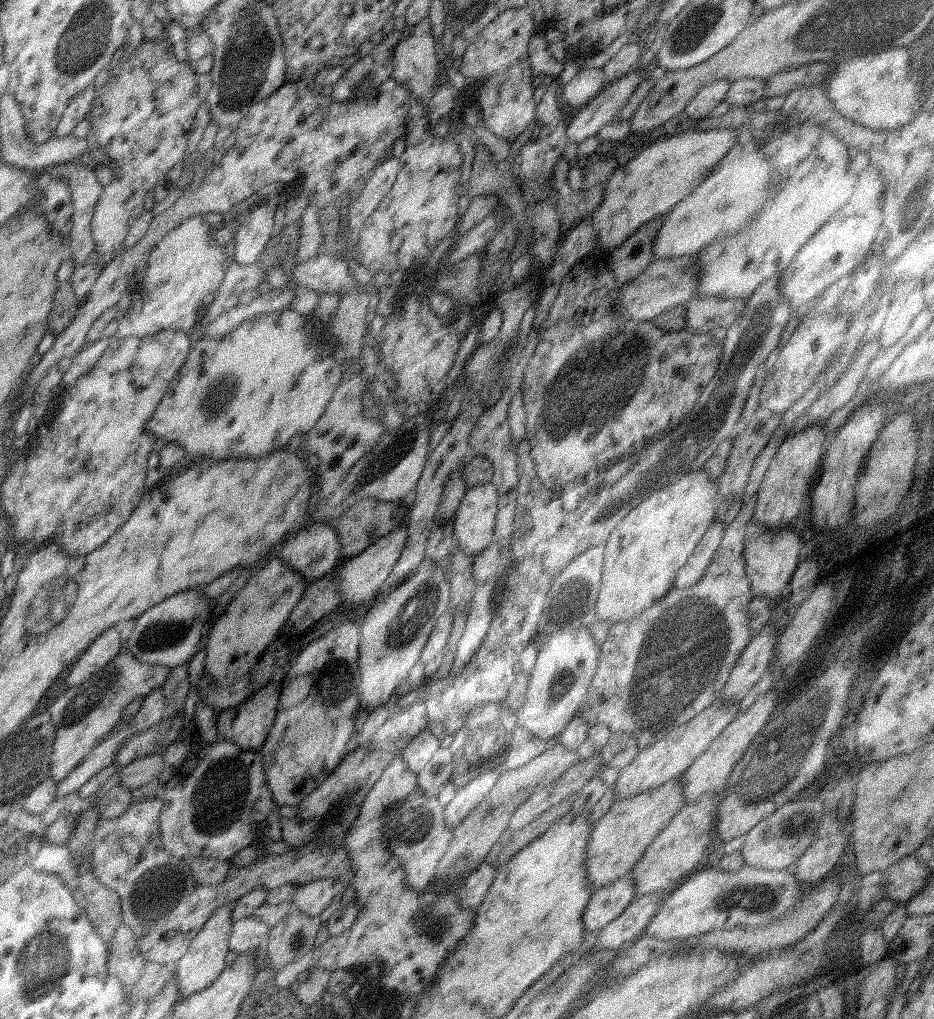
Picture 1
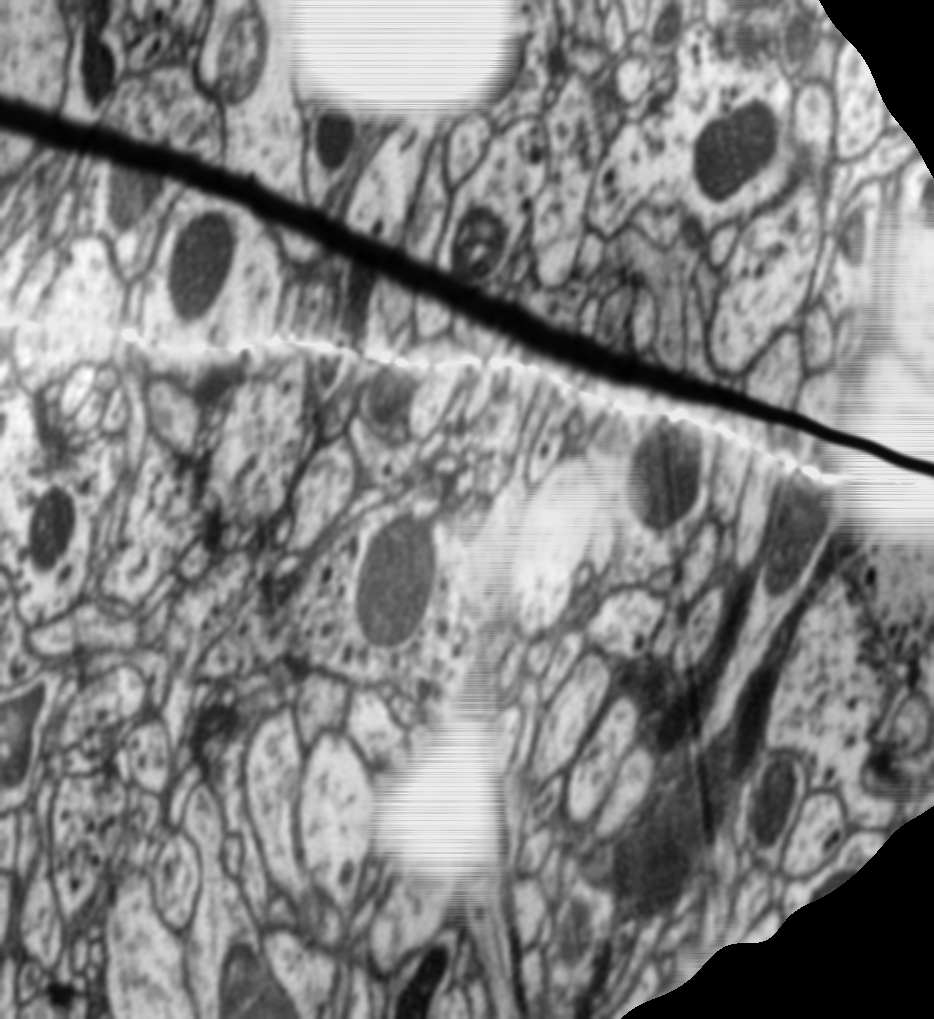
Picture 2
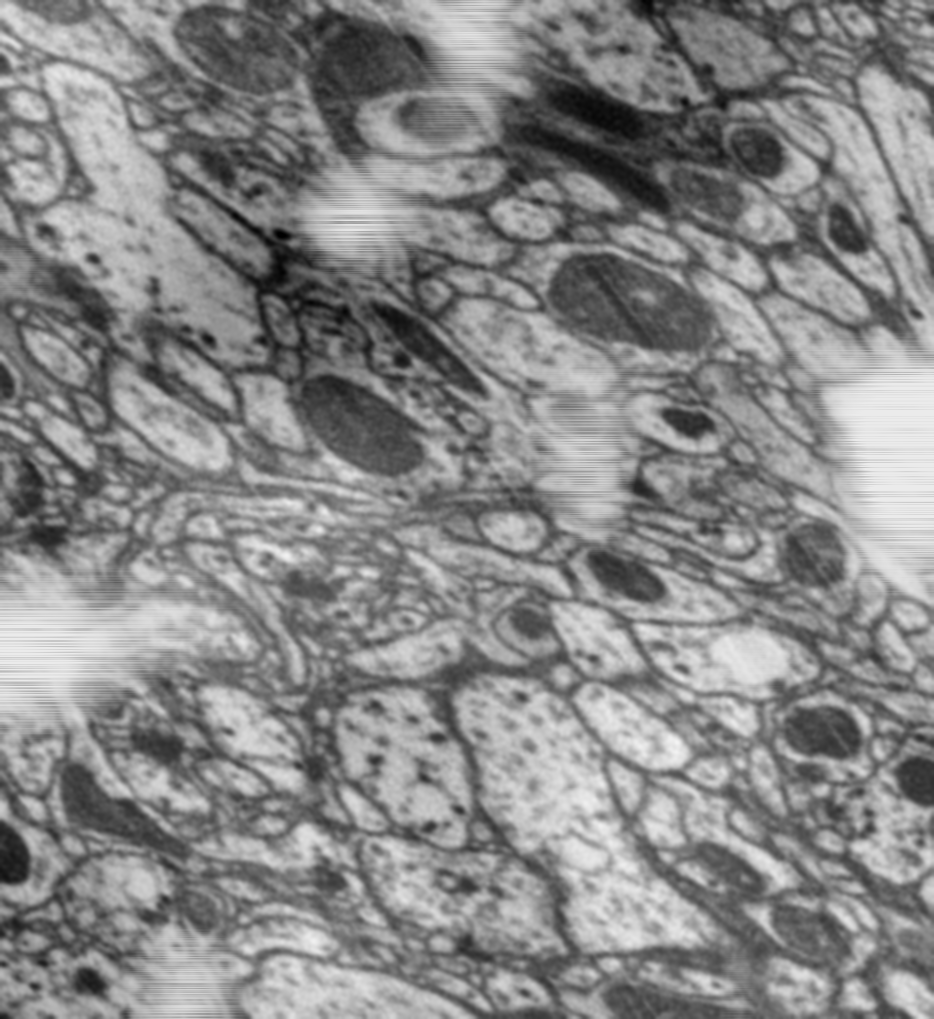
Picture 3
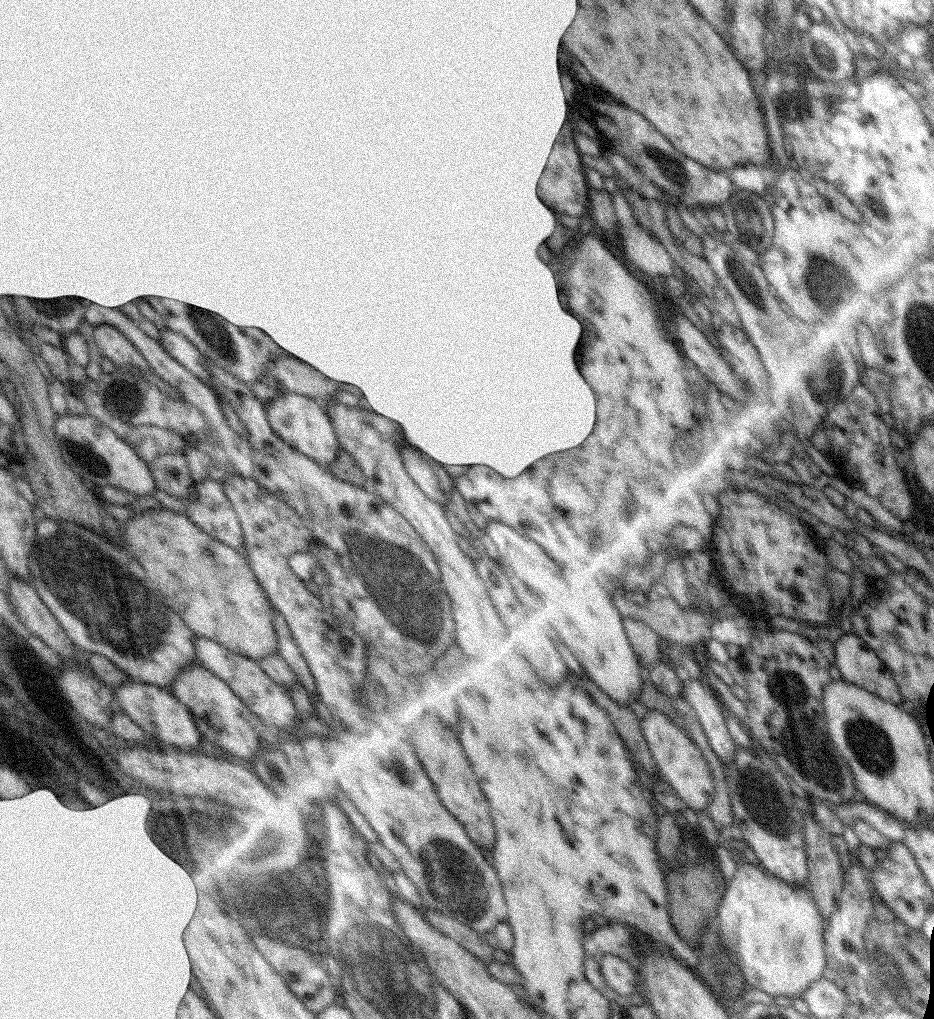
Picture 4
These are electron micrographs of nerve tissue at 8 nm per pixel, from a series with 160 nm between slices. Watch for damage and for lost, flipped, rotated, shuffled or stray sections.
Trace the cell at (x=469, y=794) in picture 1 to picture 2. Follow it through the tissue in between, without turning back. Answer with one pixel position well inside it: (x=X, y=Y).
(x=644, y=321)

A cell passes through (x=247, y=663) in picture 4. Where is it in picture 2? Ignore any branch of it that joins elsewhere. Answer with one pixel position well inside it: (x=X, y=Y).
(x=602, y=551)

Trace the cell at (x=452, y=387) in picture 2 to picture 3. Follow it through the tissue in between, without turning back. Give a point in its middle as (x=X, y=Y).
(x=524, y=532)

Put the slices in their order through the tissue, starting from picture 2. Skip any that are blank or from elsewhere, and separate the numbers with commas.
2, 1, 3, 4

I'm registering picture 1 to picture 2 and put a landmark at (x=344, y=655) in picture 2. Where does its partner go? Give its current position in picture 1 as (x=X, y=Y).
(x=622, y=301)

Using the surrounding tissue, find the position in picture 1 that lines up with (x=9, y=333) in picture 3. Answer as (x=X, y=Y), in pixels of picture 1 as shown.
(x=736, y=54)

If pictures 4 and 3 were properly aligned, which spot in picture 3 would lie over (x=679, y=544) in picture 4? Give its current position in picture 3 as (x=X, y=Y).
(x=142, y=559)

